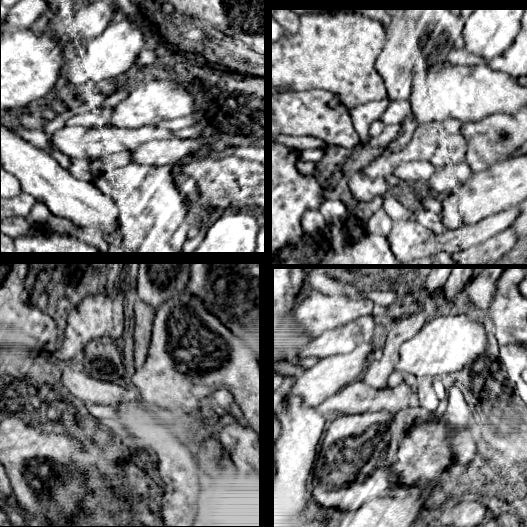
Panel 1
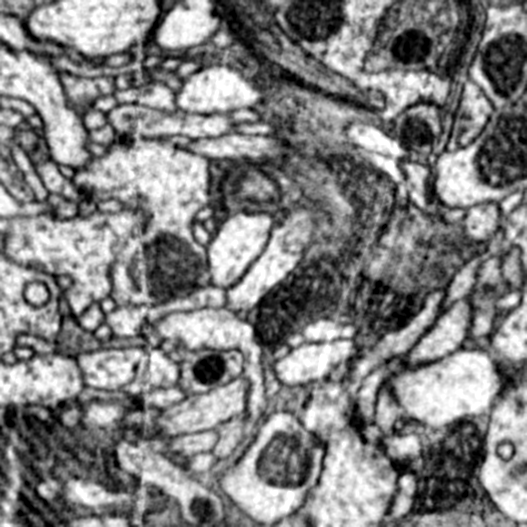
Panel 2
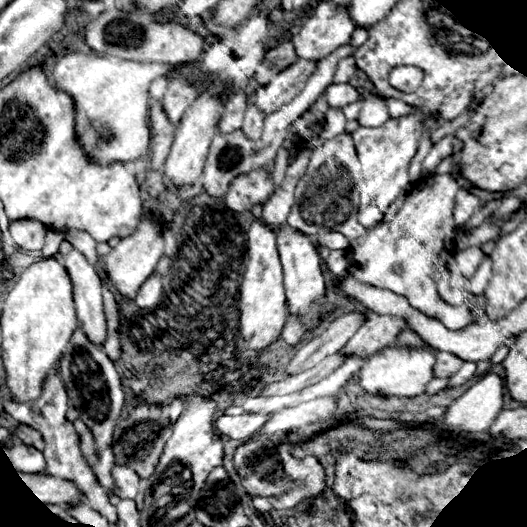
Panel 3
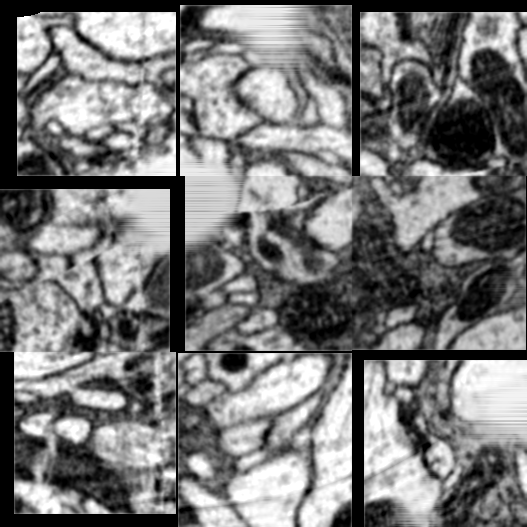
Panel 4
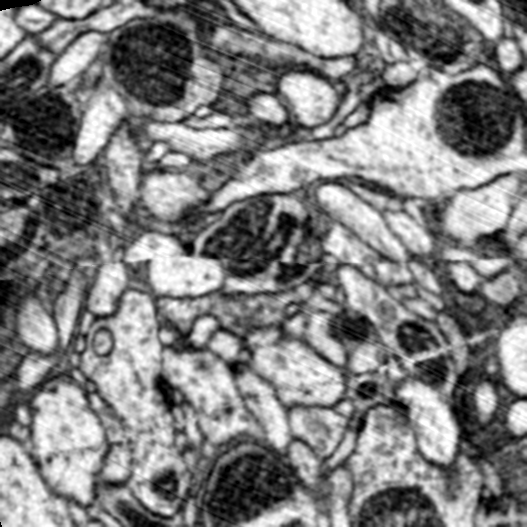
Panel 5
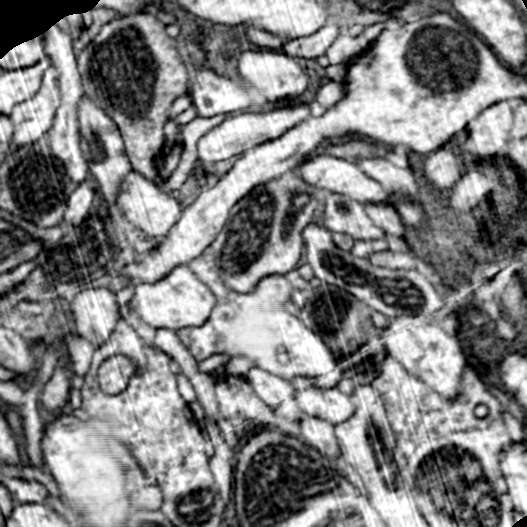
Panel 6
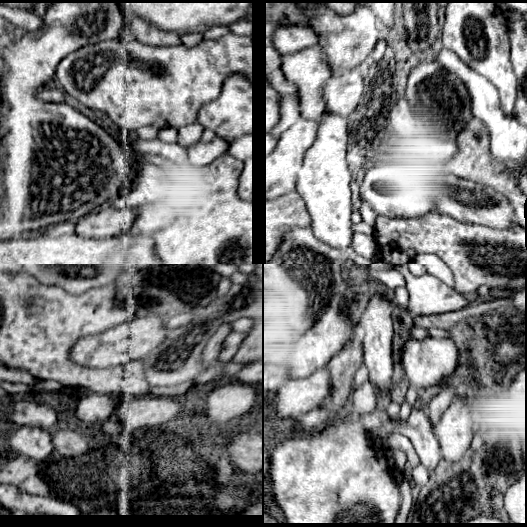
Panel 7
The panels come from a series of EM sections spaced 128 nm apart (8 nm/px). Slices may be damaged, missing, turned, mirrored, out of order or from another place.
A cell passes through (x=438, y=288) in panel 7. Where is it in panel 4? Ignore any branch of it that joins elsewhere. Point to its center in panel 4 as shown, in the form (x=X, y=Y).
(x=401, y=315)

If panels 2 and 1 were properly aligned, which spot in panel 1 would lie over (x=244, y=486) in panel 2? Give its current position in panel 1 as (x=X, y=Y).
(x=309, y=509)

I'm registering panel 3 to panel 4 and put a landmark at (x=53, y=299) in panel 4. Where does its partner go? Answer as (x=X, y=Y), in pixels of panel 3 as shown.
(x=410, y=102)

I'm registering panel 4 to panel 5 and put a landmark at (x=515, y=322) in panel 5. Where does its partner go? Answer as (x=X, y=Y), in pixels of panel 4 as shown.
(x=166, y=445)

